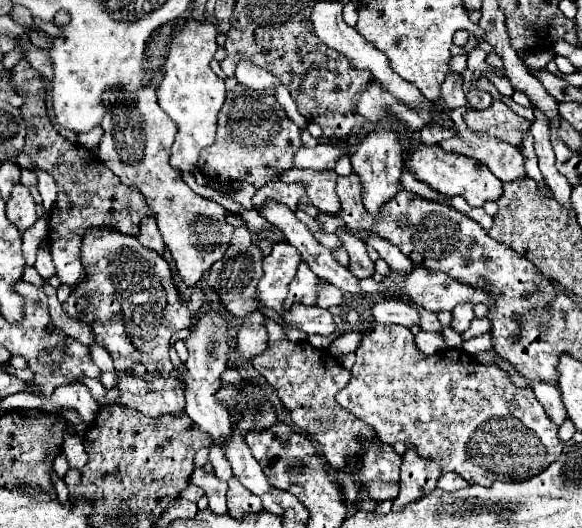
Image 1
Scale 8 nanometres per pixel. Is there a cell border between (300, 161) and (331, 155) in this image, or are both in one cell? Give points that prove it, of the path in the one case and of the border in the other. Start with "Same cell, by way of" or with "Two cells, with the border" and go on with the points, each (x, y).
Same cell, by way of (316, 161)

